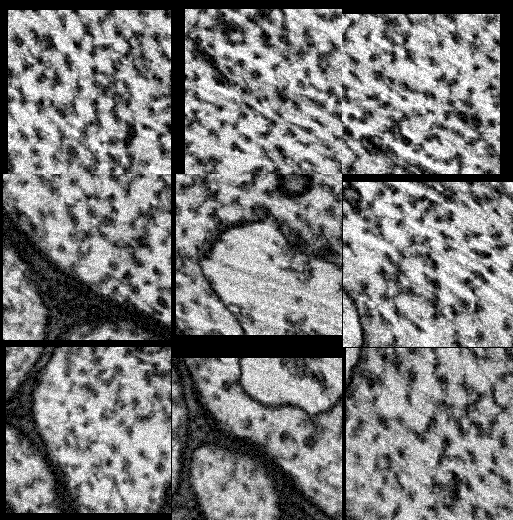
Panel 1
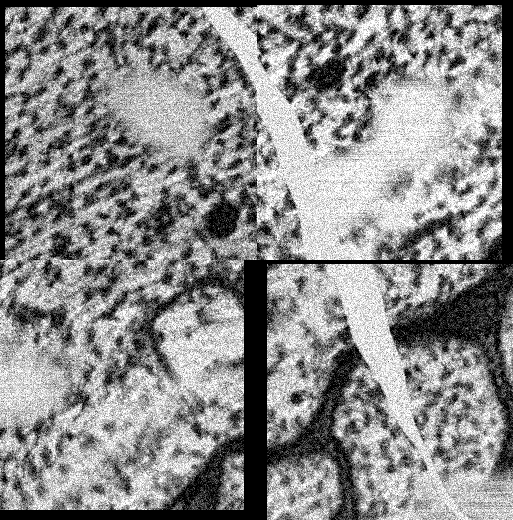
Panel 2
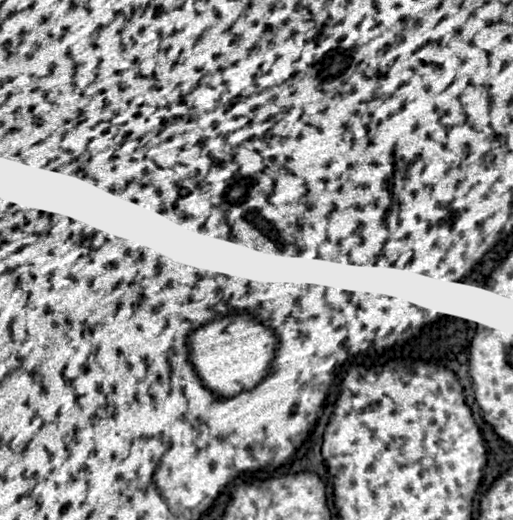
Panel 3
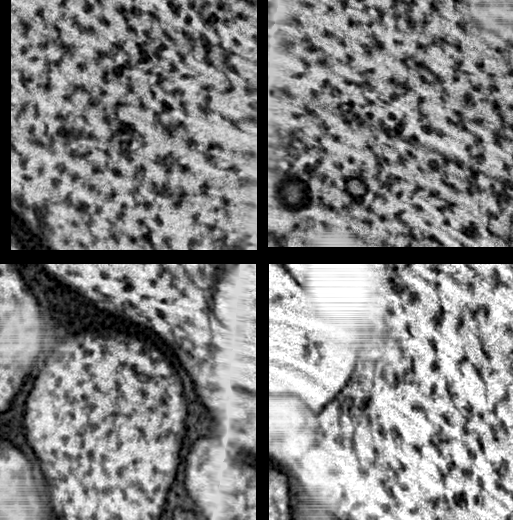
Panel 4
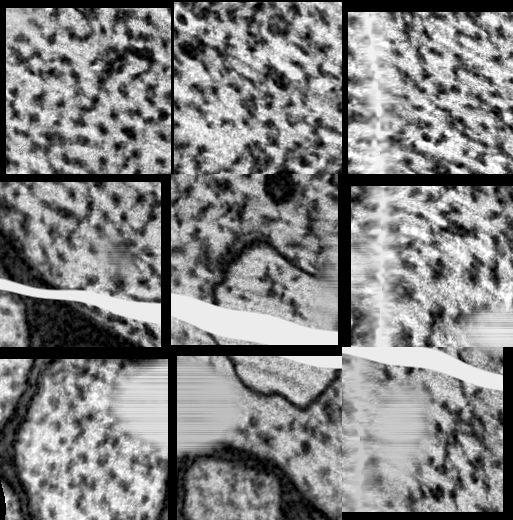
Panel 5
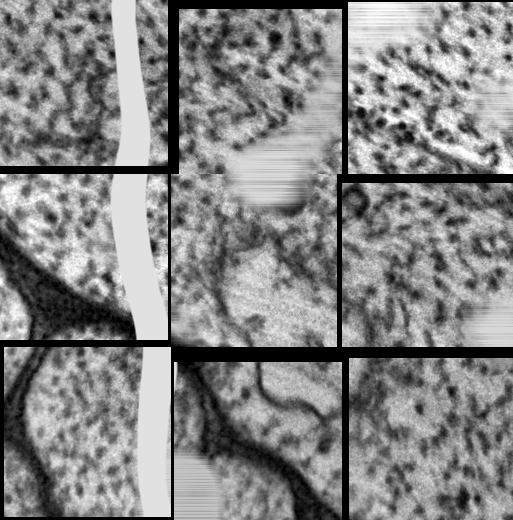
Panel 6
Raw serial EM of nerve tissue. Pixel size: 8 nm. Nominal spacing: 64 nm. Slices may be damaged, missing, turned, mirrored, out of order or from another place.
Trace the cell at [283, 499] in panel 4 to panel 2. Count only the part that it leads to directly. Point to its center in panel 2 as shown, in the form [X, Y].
[295, 498]

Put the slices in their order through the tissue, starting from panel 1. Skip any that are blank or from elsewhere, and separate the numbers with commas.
1, 6, 4, 5, 2, 3

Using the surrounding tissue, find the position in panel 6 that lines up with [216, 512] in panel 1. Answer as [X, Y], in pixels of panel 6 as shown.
[234, 516]

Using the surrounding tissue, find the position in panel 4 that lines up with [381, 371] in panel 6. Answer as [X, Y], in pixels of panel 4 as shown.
[375, 370]

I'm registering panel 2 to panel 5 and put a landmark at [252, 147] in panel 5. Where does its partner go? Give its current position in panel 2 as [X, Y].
[253, 181]

